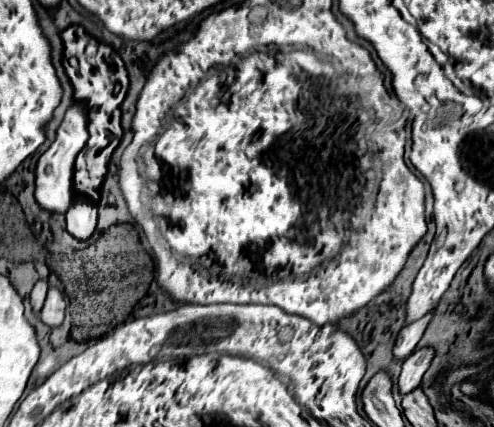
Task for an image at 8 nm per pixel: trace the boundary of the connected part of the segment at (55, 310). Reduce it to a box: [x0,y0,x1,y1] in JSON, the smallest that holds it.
[40,286,66,326]

